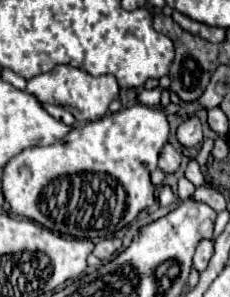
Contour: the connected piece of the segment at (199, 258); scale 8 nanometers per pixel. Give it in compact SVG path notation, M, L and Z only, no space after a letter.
M200 240L198 248L196 248L196 254L194 254L194 268L196 270L204 270L206 264L210 262L210 256L214 254L214 240Z

